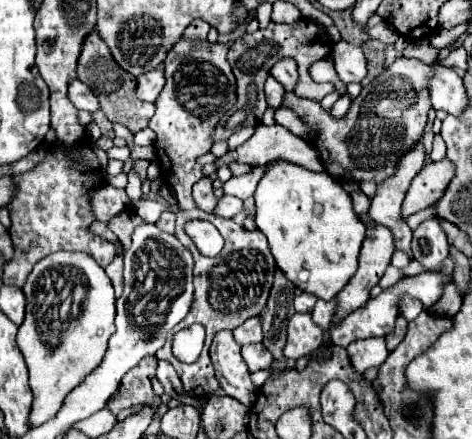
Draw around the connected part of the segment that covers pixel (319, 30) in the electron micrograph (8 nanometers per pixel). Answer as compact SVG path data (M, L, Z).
M301 18L295 24L275 24L275 22L271 22L265 30L257 30L253 34L243 34L239 40L235 40L235 44L229 48L227 60L229 60L229 64L233 68L235 78L237 78L239 100L237 97L236 105L221 118L221 122L217 125L217 132L215 132L215 140L227 141L233 134L233 130L225 129L224 124L233 113L247 106L249 102L249 98L247 98L249 84L257 86L257 102L251 108L249 124L257 124L259 122L259 118L263 116L268 108L268 103L265 102L265 94L263 94L263 84L265 84L265 80L267 80L273 64L279 62L283 56L285 58L293 58L297 62L297 66L299 66L299 72L301 72L301 94L299 94L299 98L309 98L309 100L321 102L335 88L333 88L333 84L317 84L317 82L313 82L311 76L309 76L309 72L307 72L307 68L313 62L327 58L329 54L331 54L331 38L329 38L327 30L323 26L319 26L317 22L307 20L307 18Z

